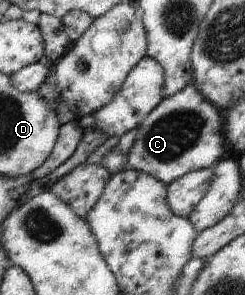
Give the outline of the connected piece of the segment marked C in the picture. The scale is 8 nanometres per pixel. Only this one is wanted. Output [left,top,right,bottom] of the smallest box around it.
[126,84,229,186]

